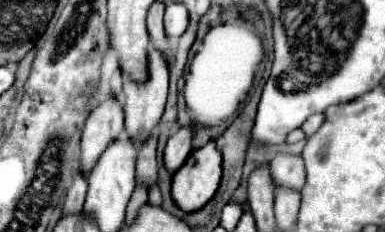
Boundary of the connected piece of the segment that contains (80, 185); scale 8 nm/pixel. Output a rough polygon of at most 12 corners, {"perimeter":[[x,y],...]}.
{"perimeter":[[82,174],[66,192],[64,216],[82,212],[86,178]]}

